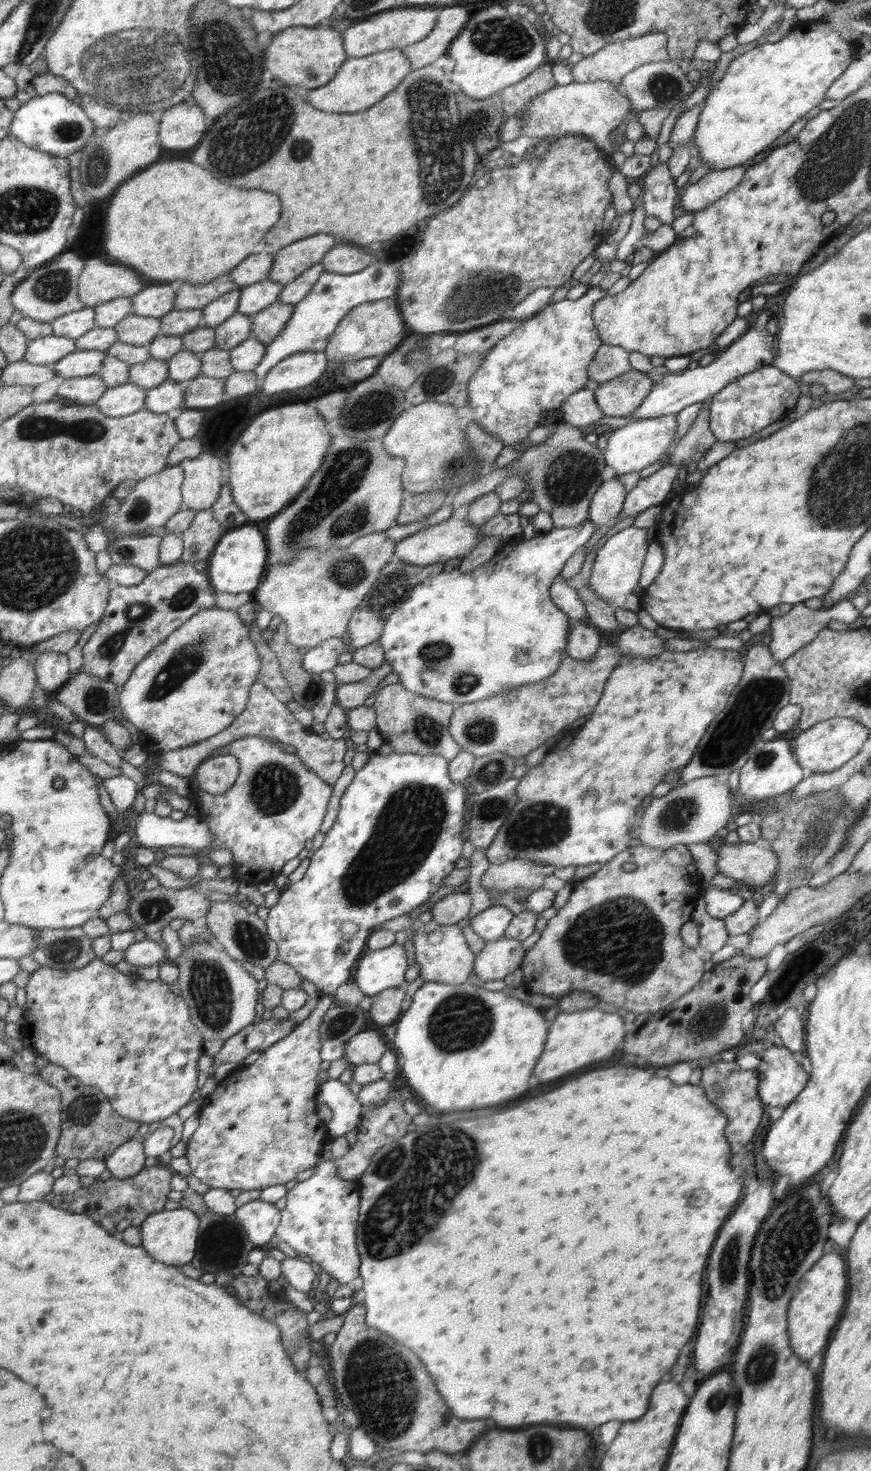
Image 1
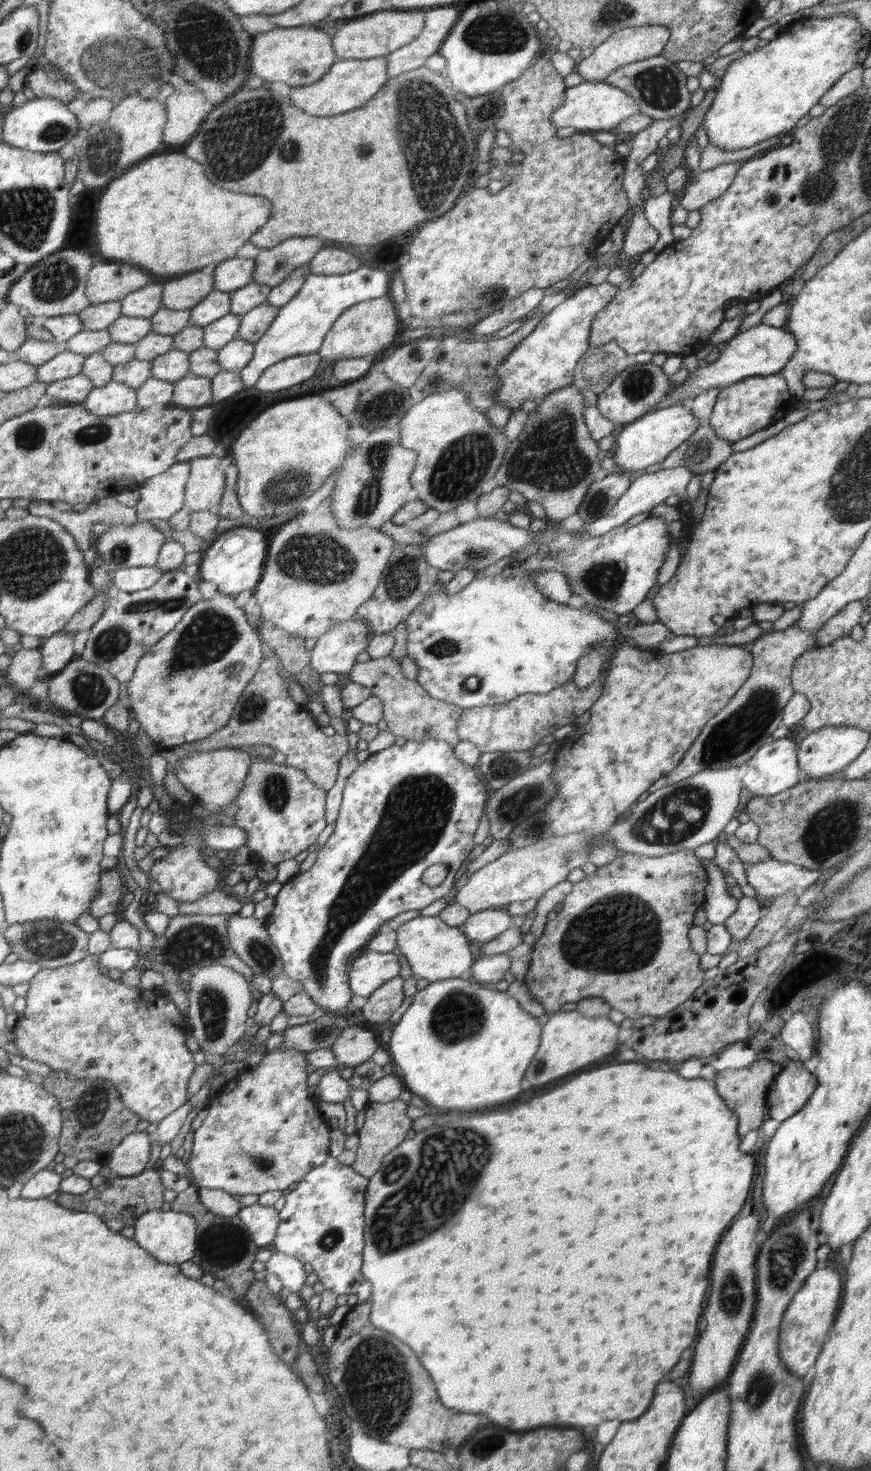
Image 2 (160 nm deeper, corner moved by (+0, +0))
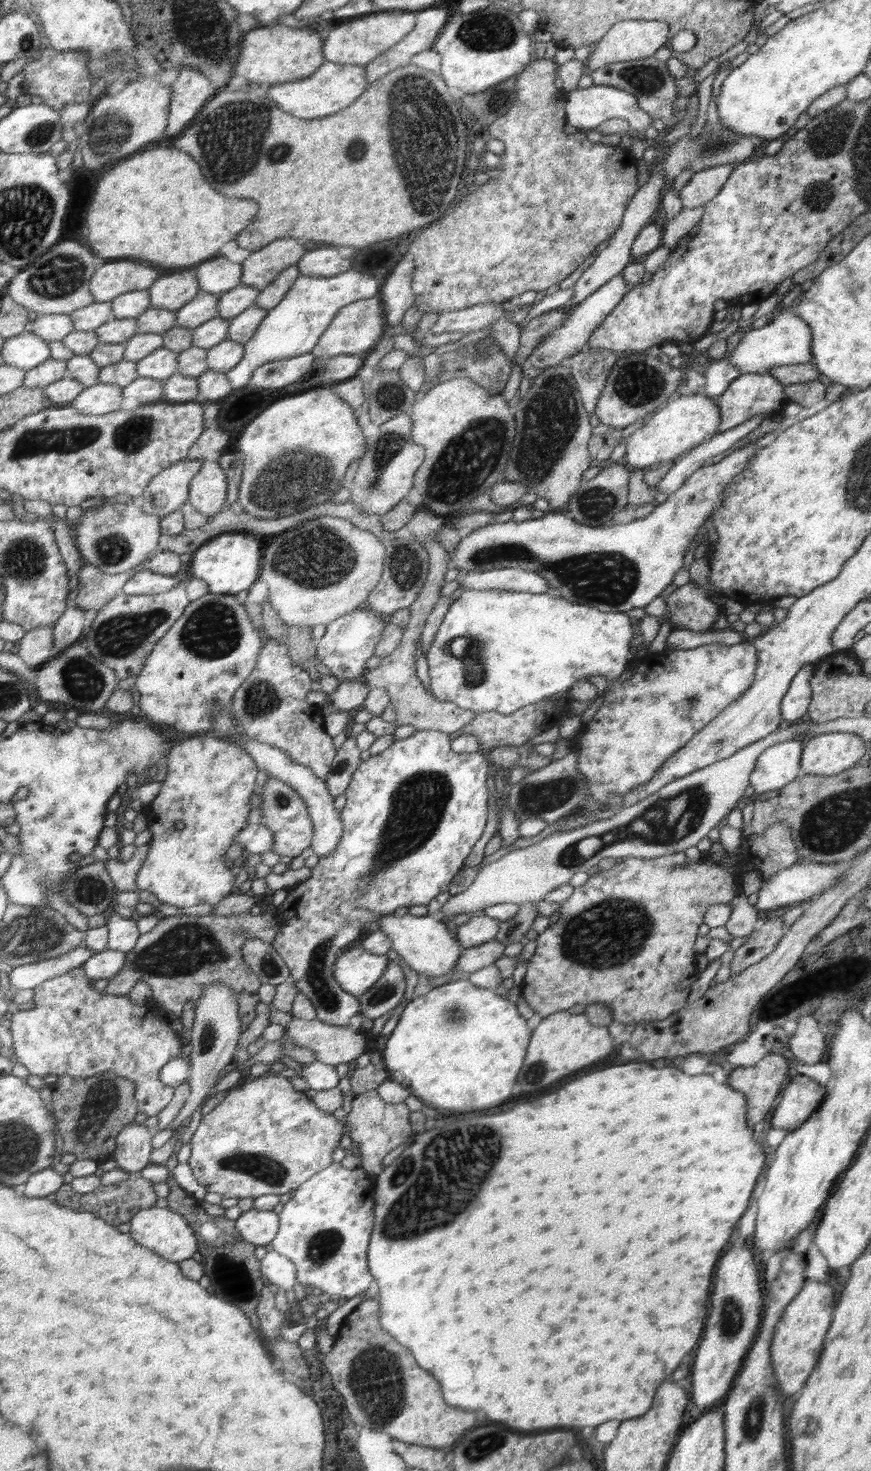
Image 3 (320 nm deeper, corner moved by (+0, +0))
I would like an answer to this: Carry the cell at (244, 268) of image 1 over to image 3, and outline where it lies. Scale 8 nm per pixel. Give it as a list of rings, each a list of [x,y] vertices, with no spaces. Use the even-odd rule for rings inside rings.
[[[220,257],[200,263],[194,271],[198,275],[200,291],[220,295],[240,284],[243,266]]]

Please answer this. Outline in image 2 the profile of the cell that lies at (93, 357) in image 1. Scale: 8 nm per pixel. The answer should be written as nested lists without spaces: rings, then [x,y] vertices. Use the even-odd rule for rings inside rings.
[[[63,350],[54,358],[37,366],[36,380],[50,384],[63,378],[70,378],[81,373],[86,355]]]

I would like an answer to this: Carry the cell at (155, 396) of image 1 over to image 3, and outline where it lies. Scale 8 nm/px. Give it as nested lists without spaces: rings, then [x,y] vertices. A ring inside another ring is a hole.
[[[138,377],[121,390],[122,409],[138,408],[146,403],[155,403],[163,398],[165,380]]]

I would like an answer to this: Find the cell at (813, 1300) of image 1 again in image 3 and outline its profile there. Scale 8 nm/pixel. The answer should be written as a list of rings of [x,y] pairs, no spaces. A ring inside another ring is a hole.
[[[806,1280],[800,1292],[784,1309],[780,1320],[775,1324],[775,1331],[770,1347],[771,1365],[781,1393],[788,1397],[798,1392],[808,1380],[820,1358],[824,1339],[830,1328],[836,1301],[834,1289],[828,1282]]]

